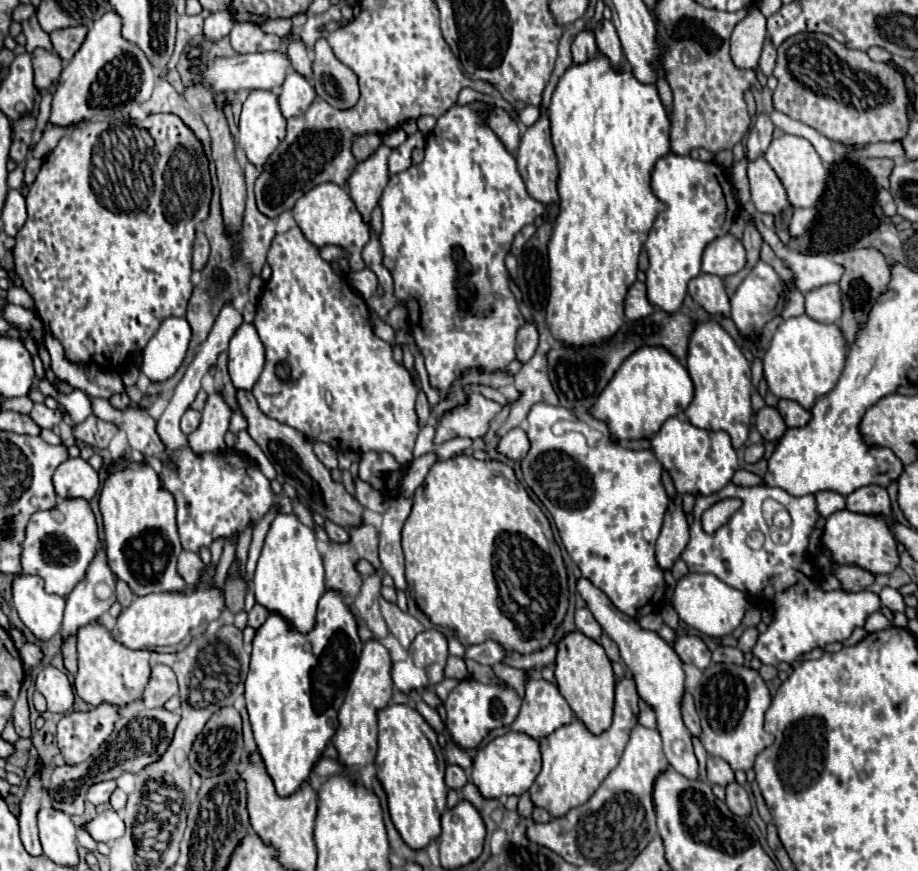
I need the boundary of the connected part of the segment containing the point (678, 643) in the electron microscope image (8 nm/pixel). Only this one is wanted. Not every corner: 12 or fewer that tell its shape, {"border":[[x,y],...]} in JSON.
{"border":[[677,636],[671,646],[685,664],[705,670],[711,652],[697,636]]}

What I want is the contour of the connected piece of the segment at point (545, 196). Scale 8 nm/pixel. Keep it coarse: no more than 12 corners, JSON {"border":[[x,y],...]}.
{"border":[[549,118],[521,138],[517,168],[531,198],[559,202]]}

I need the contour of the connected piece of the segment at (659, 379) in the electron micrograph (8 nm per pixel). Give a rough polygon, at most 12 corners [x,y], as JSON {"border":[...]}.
{"border":[[639,348],[589,414],[613,442],[651,438],[693,382],[665,348]]}

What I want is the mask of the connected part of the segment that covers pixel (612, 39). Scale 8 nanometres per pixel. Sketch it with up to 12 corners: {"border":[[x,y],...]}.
{"border":[[611,20],[595,24],[595,40],[615,68],[623,50]]}

